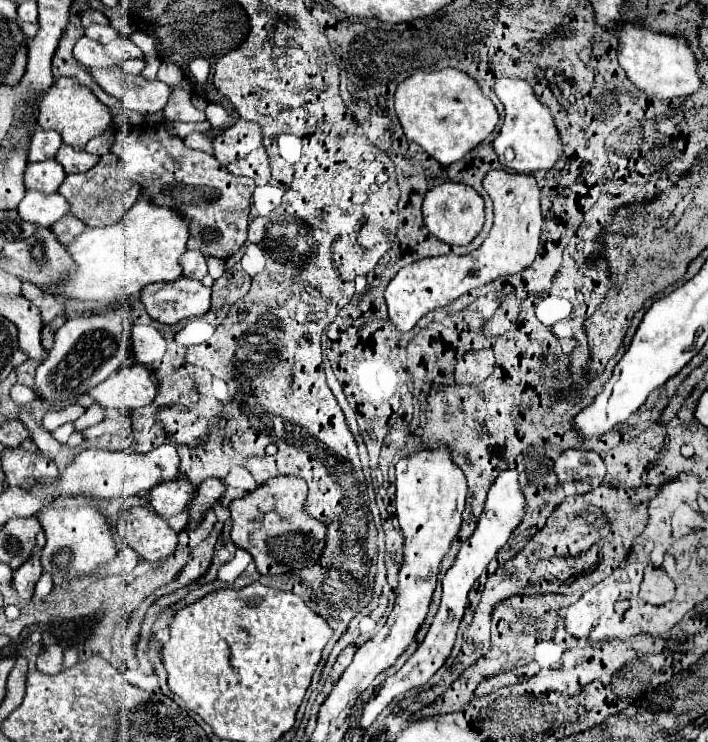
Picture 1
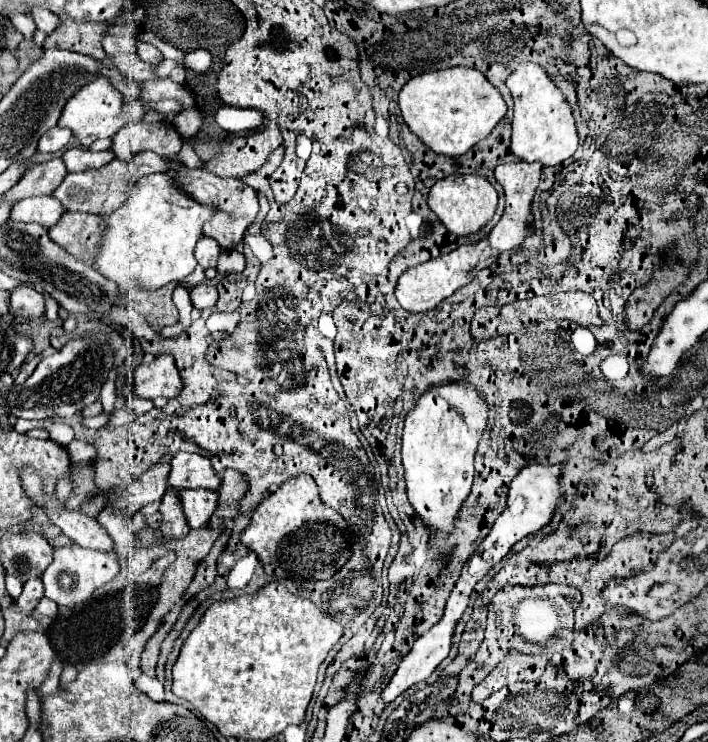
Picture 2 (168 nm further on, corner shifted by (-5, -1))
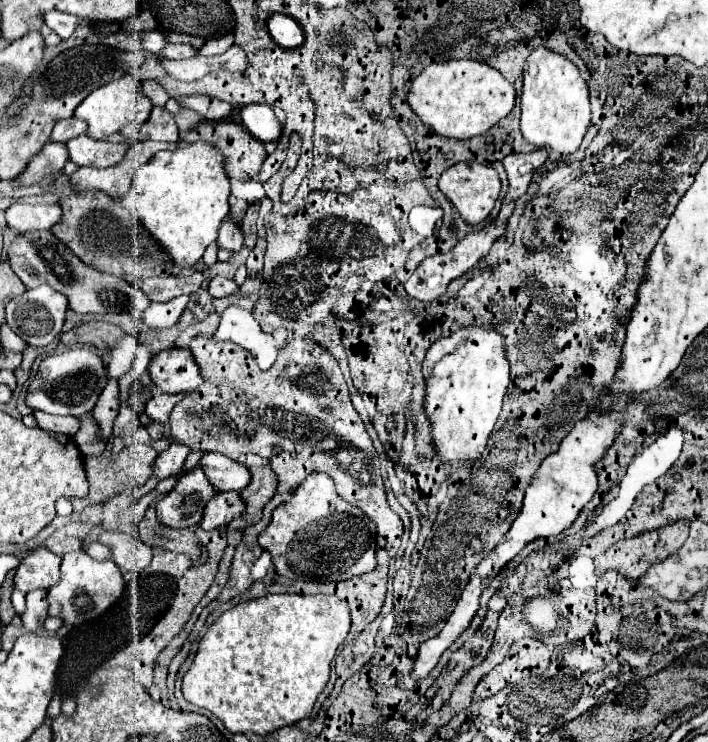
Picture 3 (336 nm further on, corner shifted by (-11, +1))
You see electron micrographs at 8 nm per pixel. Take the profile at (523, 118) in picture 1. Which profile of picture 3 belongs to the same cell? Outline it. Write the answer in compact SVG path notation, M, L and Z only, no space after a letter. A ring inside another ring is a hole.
M536 47L524 67L522 87L522 135L534 147L548 147L562 155L578 151L582 137L590 125L590 101L588 81L580 75L580 69L564 55Z

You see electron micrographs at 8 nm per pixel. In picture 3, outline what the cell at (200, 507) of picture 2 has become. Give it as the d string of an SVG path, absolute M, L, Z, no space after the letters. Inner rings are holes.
M218 493L204 509L204 517L200 527L202 529L218 529L222 525L228 525L230 521L234 521L236 517L240 517L246 509L244 499L240 497L240 493Z

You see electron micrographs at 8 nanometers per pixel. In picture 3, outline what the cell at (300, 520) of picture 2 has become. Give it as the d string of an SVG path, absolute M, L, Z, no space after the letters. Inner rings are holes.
M312 473L292 493L292 499L276 507L268 529L258 537L272 555L276 573L298 581L344 581L376 569L376 525L358 507L346 503L334 489L332 477Z

